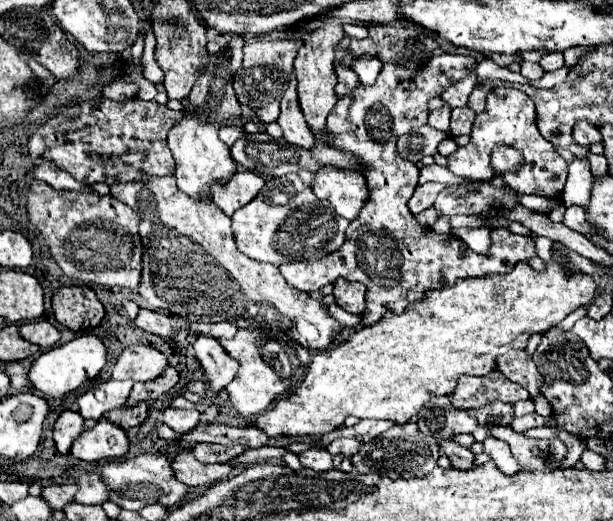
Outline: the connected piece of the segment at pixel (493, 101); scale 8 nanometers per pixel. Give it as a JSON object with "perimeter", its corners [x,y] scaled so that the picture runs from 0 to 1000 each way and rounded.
{"perimeter":[[[812,165],[796,177],[793,207],[773,230],[767,273],[731,299],[731,326],[763,345],[803,345],[806,330],[799,322],[799,292],[812,273],[838,280],[858,303],[858,319],[848,330],[822,334],[822,349],[832,361],[842,361],[848,372],[874,372],[891,380],[907,380],[920,365],[927,319],[900,276],[894,276],[874,250],[874,207],[868,192],[835,165]]]}

